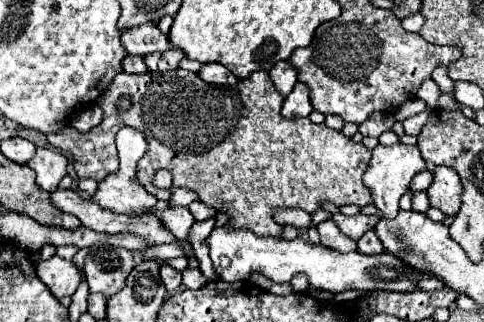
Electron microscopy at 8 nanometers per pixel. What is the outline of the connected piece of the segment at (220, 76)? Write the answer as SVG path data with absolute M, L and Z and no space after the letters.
M203 64L199 76L207 84L235 84L237 82L237 76L227 72L227 68L223 64Z

